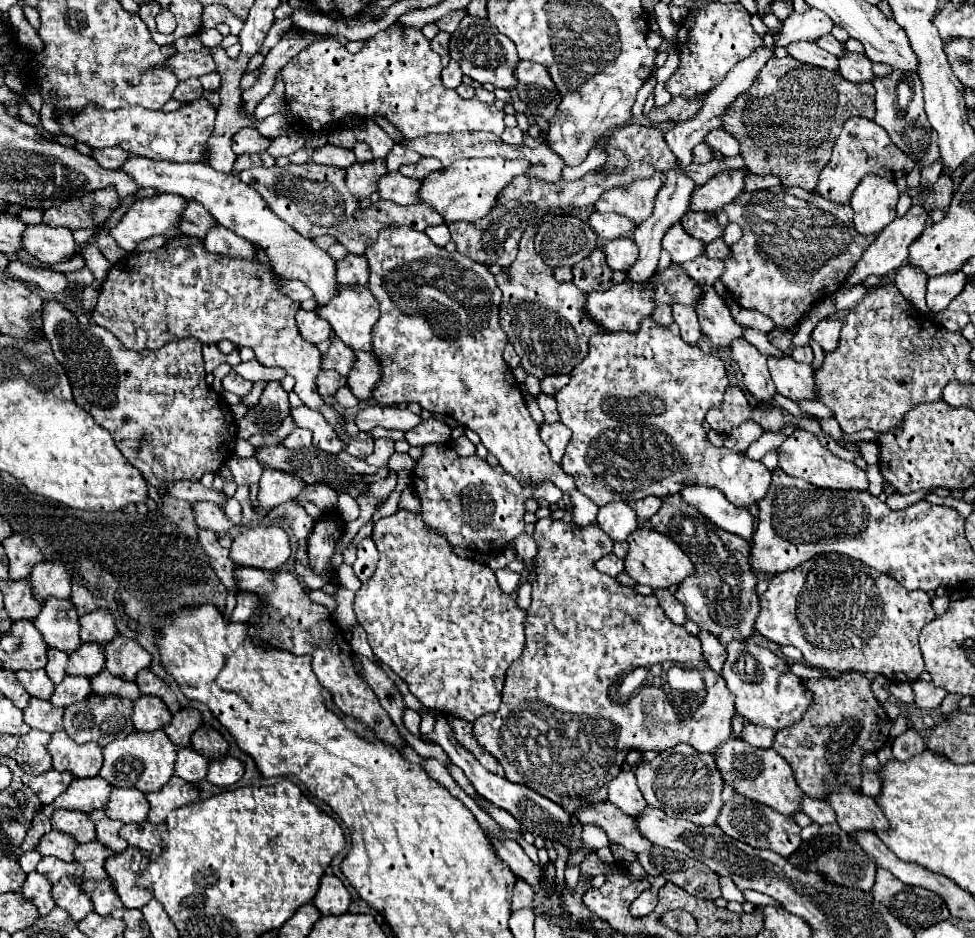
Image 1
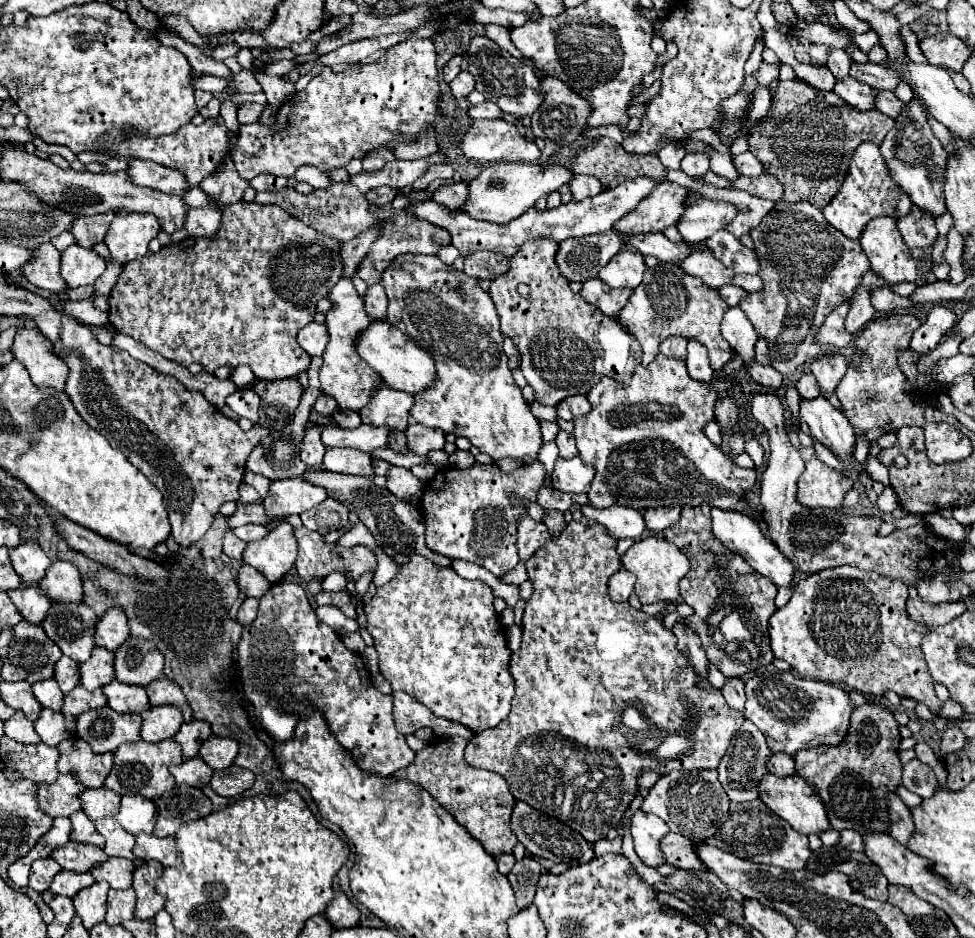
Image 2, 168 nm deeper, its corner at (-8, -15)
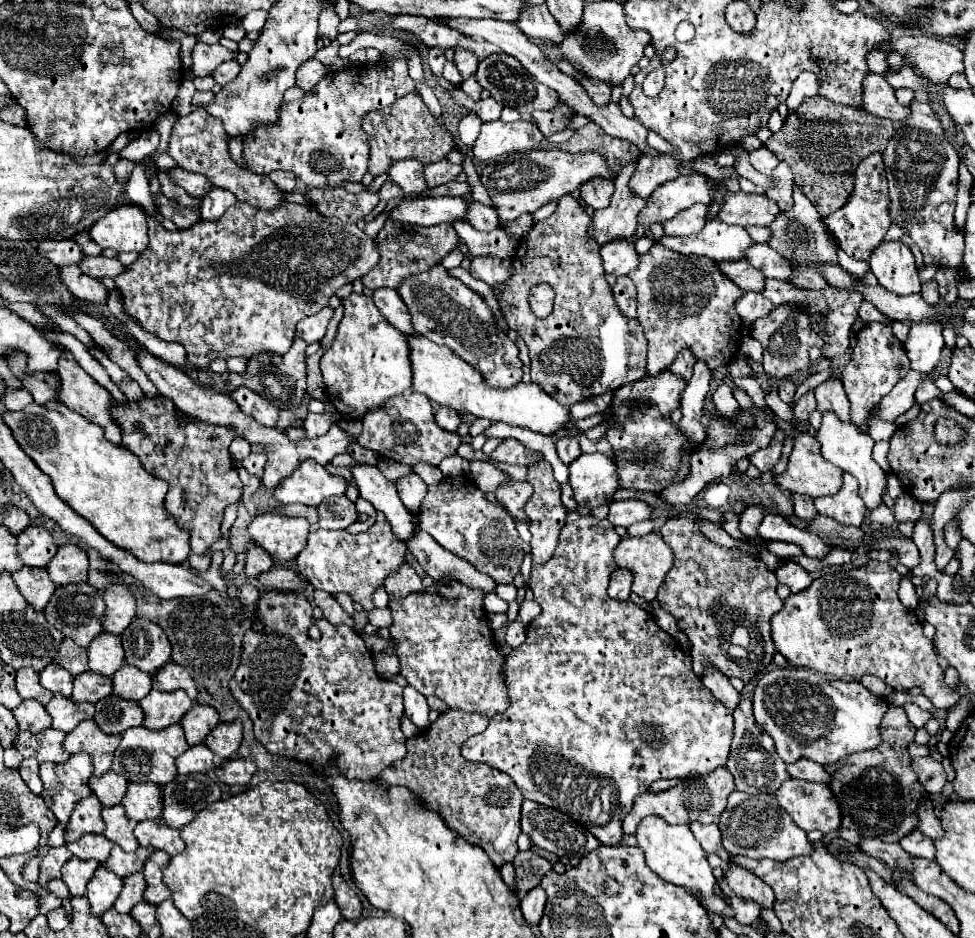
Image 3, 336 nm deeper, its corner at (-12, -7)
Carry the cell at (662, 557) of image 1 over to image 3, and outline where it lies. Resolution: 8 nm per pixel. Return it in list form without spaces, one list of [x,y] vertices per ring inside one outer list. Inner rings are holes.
[[[655,532],[641,538],[623,538],[615,548],[617,566],[633,572],[633,592],[647,602],[655,600],[665,574],[673,568],[673,558],[673,548]]]

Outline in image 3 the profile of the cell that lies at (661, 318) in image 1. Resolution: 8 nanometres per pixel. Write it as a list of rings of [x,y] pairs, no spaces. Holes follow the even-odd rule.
[[[683,348],[681,354],[677,354],[673,364],[669,366],[669,370],[673,370],[673,374],[681,374],[685,380],[689,380],[691,372],[693,372],[693,364],[695,364],[693,352],[689,348]]]

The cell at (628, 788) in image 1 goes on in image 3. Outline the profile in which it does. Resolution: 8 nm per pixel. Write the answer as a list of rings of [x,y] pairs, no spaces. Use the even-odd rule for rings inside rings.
[[[647,816],[645,820],[639,822],[635,838],[637,838],[637,846],[645,852],[647,866],[653,868],[653,872],[657,872],[657,876],[661,876],[663,880],[667,880],[671,884],[683,886],[691,894],[703,898],[713,912],[717,912],[721,916],[733,916],[731,908],[727,904],[723,904],[721,898],[713,896],[713,886],[715,886],[717,880],[711,872],[711,866],[705,858],[705,852],[703,852],[701,844],[695,840],[689,826],[685,826],[685,824],[671,826],[661,816]]]

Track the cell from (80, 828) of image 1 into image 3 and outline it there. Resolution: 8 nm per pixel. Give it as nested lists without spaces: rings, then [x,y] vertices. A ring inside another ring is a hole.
[[[87,796],[85,800],[81,800],[67,824],[67,832],[65,832],[65,840],[73,842],[83,834],[103,834],[103,820],[101,820],[101,802],[97,800],[97,796]]]

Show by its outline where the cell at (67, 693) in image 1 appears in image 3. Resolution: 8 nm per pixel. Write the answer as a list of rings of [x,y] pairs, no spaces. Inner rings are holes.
[[[83,672],[73,680],[73,702],[99,702],[101,698],[111,694],[111,680],[105,676],[97,676],[95,672]]]

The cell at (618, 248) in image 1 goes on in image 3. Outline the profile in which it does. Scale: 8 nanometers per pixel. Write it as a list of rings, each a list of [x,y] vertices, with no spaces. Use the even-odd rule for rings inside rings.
[[[619,240],[605,244],[601,248],[601,258],[603,258],[603,268],[611,276],[627,276],[629,272],[637,270],[641,262],[641,254],[635,250],[635,244],[629,240]]]

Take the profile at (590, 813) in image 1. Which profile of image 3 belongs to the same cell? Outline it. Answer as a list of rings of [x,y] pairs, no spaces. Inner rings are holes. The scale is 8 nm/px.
[[[693,822],[691,824],[691,832],[693,836],[699,840],[699,844],[703,846],[703,850],[707,854],[717,854],[721,860],[729,862],[729,854],[725,852],[725,848],[721,846],[721,832],[717,828],[717,824],[709,824],[709,826],[703,826],[699,822]]]

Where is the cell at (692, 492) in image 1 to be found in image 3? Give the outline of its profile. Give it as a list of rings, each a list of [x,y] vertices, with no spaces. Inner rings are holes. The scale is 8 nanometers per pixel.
[[[783,560],[783,562],[777,566],[775,576],[777,576],[779,582],[787,584],[793,594],[805,590],[805,588],[811,584],[811,580],[813,580],[813,578],[805,572],[805,568],[799,566],[799,564],[793,562],[793,560]]]

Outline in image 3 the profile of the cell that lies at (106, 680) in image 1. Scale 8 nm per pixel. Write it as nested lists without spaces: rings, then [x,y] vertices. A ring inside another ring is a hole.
[[[121,666],[113,674],[113,694],[125,700],[141,700],[151,692],[151,674],[145,674],[133,666]]]

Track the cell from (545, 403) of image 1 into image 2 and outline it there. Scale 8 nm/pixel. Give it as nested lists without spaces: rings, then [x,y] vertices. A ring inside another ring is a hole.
[[[559,432],[555,438],[555,444],[559,448],[559,458],[573,458],[577,456],[577,446],[575,440],[569,432]]]

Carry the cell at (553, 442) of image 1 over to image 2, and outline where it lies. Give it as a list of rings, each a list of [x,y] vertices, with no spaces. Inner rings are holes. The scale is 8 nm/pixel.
[[[579,456],[571,460],[557,458],[551,478],[555,490],[569,492],[569,494],[587,494],[591,480],[593,480],[593,466],[589,468],[587,464],[583,464]]]

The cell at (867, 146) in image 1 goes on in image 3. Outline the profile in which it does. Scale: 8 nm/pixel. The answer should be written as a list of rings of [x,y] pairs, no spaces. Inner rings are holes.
[[[875,152],[867,158],[863,158],[855,170],[855,184],[853,192],[847,198],[845,206],[835,210],[825,218],[829,230],[839,240],[839,246],[857,260],[867,260],[871,256],[871,250],[883,240],[887,228],[891,226],[891,214],[889,214],[889,190],[887,190],[887,178],[881,154]]]

